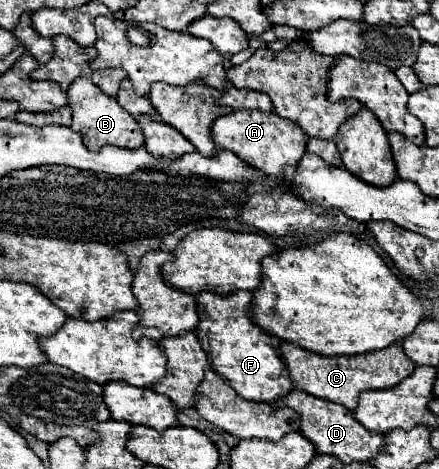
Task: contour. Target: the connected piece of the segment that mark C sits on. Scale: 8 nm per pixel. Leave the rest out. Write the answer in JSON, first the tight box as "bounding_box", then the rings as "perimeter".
{"bounding_box":[280,342,416,410],"perimeter":[[[280,342],[280,354],[282,360],[286,362],[294,388],[300,388],[316,398],[342,404],[348,410],[356,408],[360,392],[394,388],[416,368],[416,364],[404,354],[402,346],[398,344],[386,346],[384,350],[360,354],[360,356],[318,356],[310,350],[294,346],[292,342]]]}

